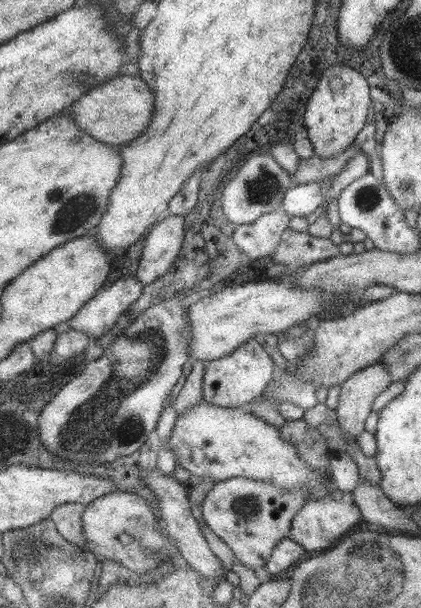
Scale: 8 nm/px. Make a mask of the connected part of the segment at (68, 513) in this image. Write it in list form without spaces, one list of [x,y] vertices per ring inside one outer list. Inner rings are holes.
[[[65,503],[56,507],[48,517],[64,540],[69,540],[82,549],[86,549],[81,530],[81,513],[84,508],[81,503]]]

